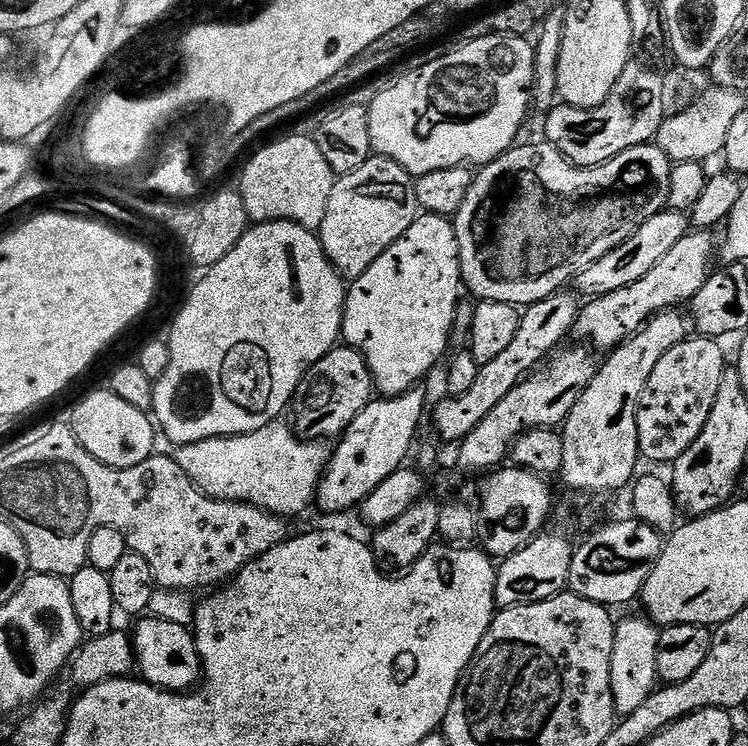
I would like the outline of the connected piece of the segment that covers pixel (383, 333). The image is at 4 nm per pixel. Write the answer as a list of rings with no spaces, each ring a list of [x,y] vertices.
[[[427,214],[417,216],[416,221],[410,226],[410,230],[406,230],[406,234],[402,234],[402,238],[398,238],[398,242],[394,242],[394,246],[390,246],[390,250],[383,252],[357,280],[351,281],[344,297],[342,340],[347,347],[357,348],[366,358],[375,391],[381,397],[400,396],[402,393],[410,391],[411,388],[417,387],[421,383],[420,379],[443,358],[444,351],[448,348],[448,335],[451,337],[454,332],[456,309],[462,303],[460,292],[462,293],[462,281],[460,278],[460,250],[456,237],[456,226],[447,216],[430,216]]]

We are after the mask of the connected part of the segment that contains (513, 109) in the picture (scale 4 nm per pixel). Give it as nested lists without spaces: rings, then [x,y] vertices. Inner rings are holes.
[[[487,36],[461,45],[437,60],[429,59],[422,70],[405,71],[401,80],[393,79],[392,85],[367,107],[373,153],[398,162],[413,178],[430,174],[430,170],[446,170],[459,164],[483,166],[497,160],[521,139],[520,131],[528,120],[528,110],[533,107],[536,50],[531,39]]]

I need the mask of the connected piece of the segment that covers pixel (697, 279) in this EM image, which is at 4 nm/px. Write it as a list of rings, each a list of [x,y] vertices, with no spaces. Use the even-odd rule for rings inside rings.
[[[690,230],[682,238],[682,242],[673,246],[670,254],[665,254],[658,266],[653,266],[645,276],[638,278],[638,282],[622,286],[622,290],[614,290],[605,296],[589,299],[581,307],[580,317],[576,319],[575,335],[580,335],[584,339],[581,341],[587,342],[593,349],[611,350],[619,344],[626,343],[653,316],[687,305],[712,277],[712,263],[717,263],[718,260],[716,234],[712,230]]]

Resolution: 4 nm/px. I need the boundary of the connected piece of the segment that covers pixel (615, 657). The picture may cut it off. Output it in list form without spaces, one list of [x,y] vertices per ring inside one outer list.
[[[628,616],[616,625],[614,634],[614,654],[610,658],[610,686],[614,694],[617,717],[634,714],[642,707],[642,702],[656,691],[658,674],[658,650],[660,649],[661,629],[652,620],[640,616]]]

